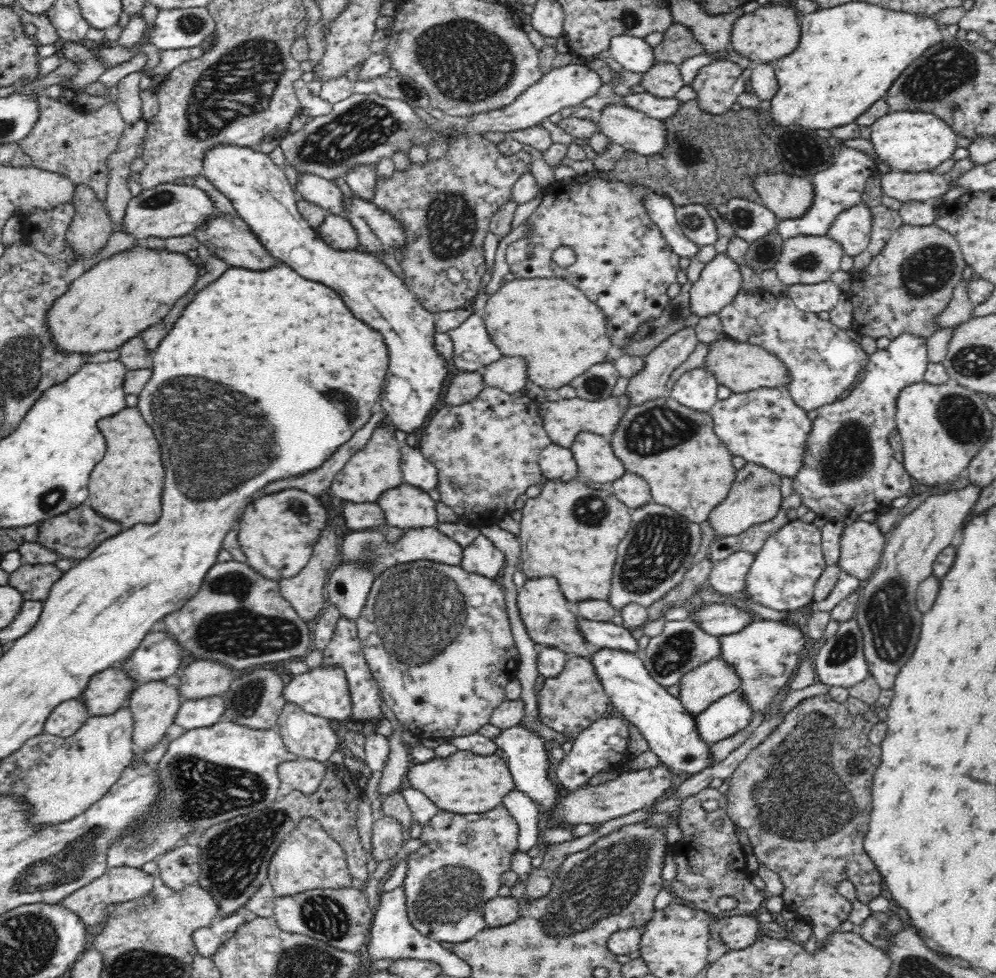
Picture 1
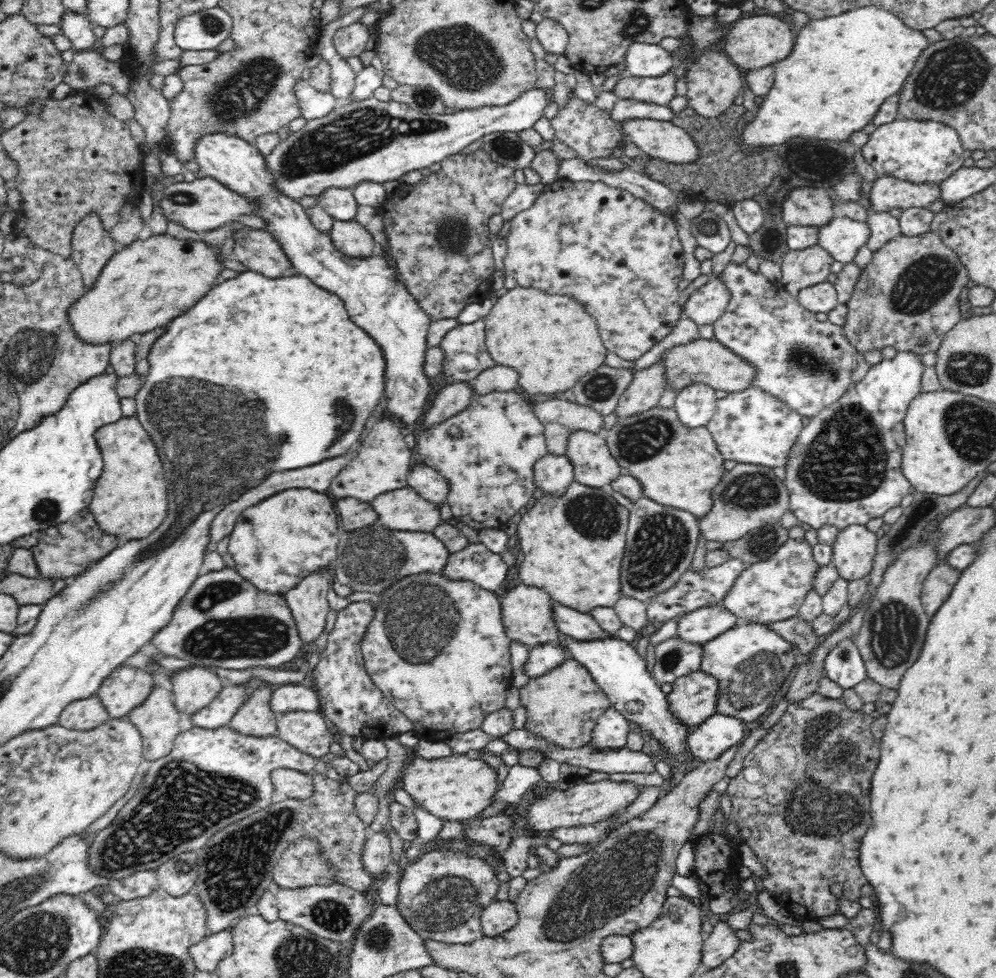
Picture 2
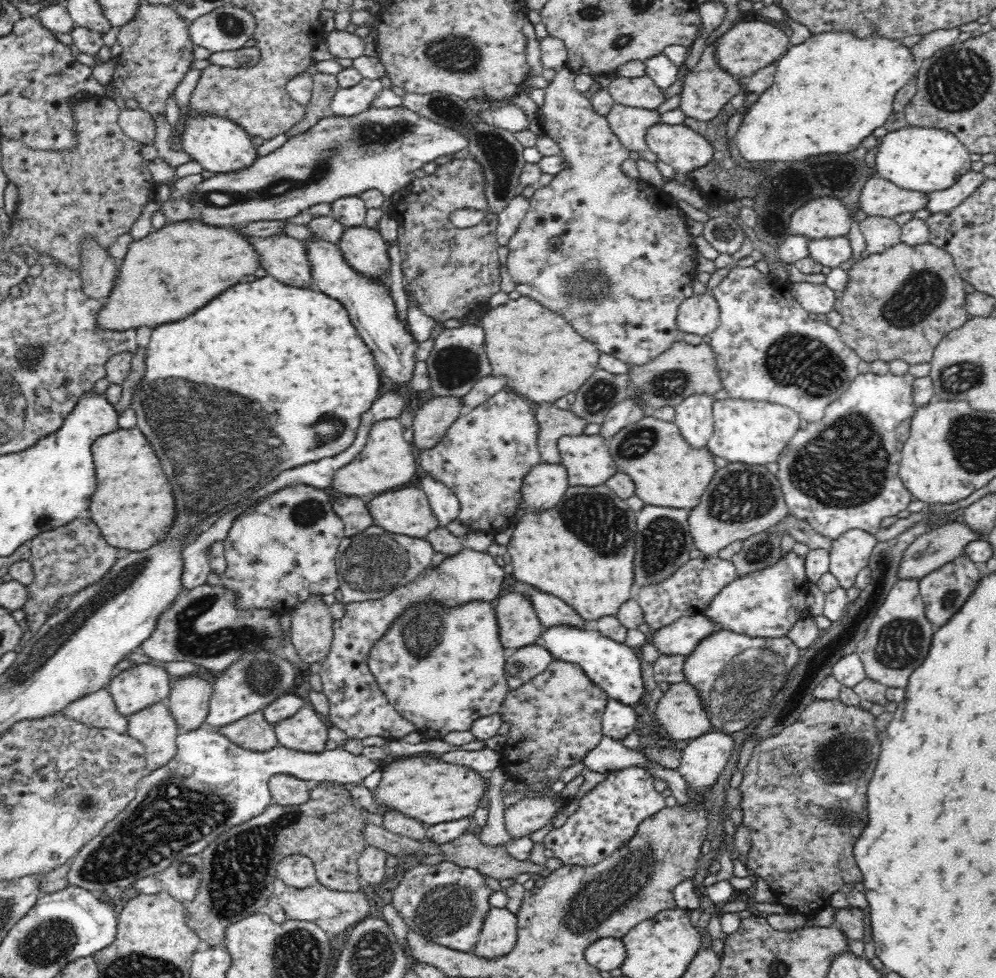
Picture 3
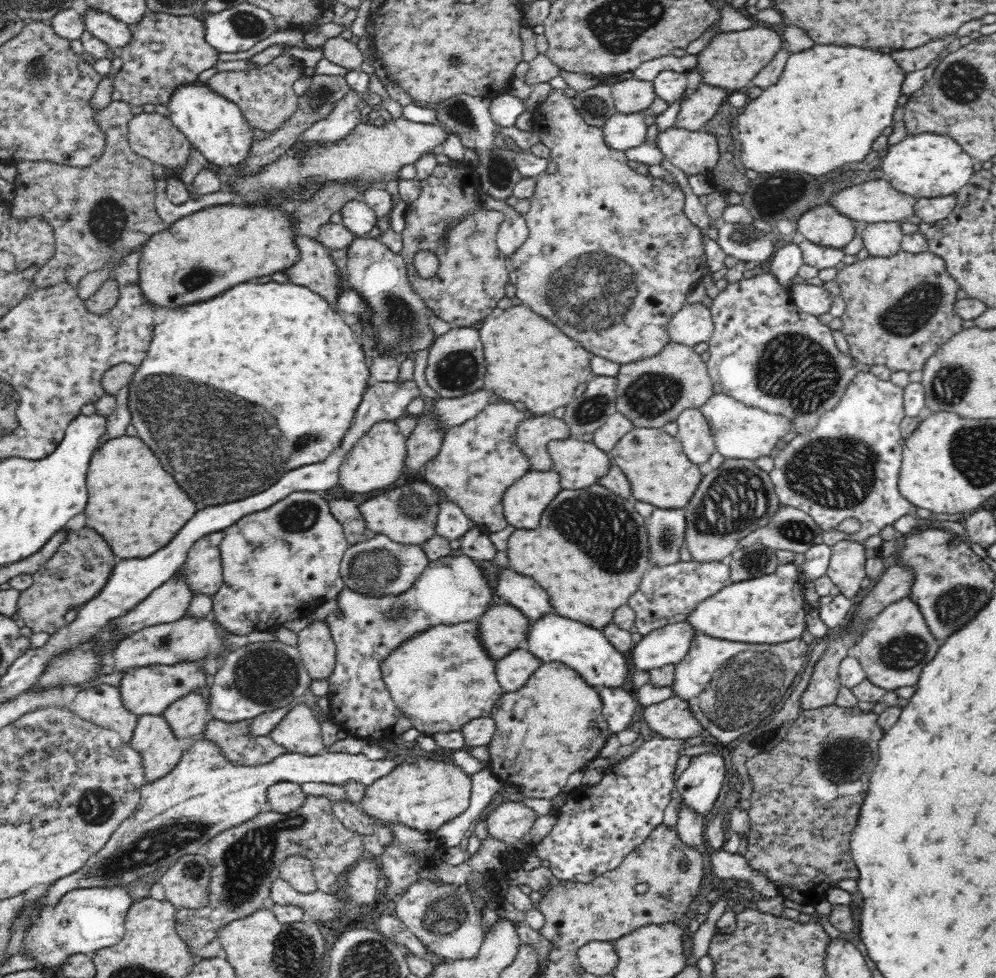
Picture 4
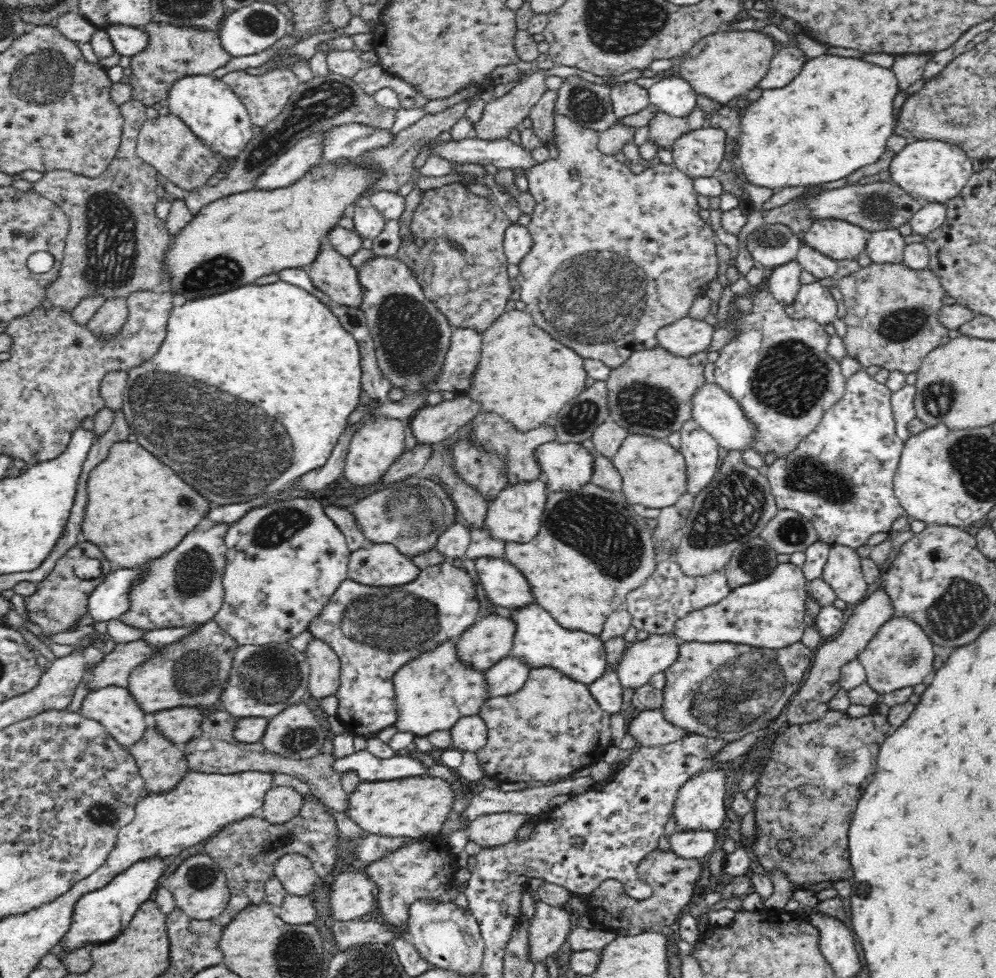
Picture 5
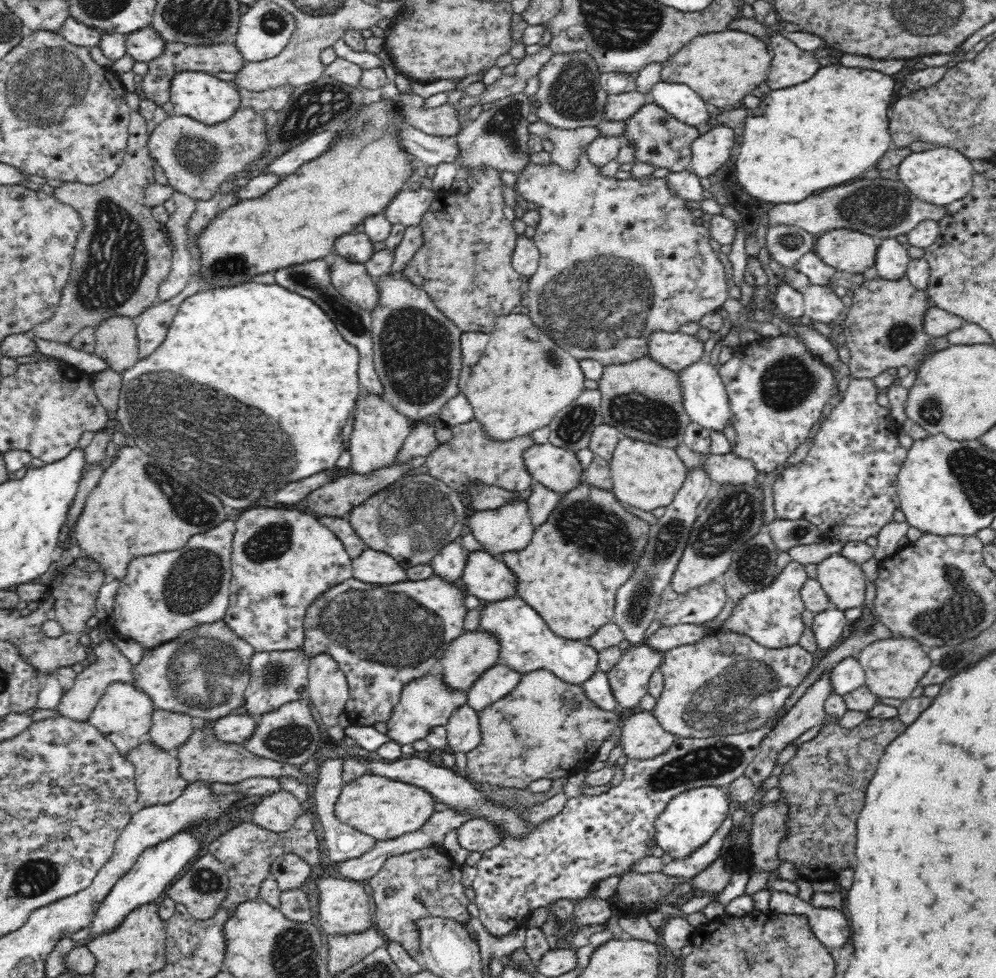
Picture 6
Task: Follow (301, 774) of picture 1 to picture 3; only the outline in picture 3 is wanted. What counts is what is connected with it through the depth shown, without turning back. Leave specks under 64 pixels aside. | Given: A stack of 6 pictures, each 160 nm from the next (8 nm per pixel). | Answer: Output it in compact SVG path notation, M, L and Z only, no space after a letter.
M274 775L269 780L269 789L272 803L283 807L304 804L310 798L306 781L297 779L295 776Z

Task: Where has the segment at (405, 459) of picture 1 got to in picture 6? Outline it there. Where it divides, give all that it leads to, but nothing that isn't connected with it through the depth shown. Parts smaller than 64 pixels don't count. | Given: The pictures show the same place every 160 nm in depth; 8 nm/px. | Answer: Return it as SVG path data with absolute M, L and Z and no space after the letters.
M452 541L429 564L433 568L433 575L438 576L439 580L456 584L457 580L463 576L465 565L470 554L470 550L462 547L460 542Z

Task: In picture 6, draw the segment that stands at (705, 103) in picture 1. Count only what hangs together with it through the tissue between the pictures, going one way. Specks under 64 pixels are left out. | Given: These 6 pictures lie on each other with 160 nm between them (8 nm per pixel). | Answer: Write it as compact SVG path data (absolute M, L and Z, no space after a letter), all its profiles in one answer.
M648 102L634 116L626 120L625 132L620 135L634 145L632 164L642 162L654 168L666 168L670 172L682 172L690 169L692 162L692 146L700 137L694 126L688 126L665 112L658 104Z

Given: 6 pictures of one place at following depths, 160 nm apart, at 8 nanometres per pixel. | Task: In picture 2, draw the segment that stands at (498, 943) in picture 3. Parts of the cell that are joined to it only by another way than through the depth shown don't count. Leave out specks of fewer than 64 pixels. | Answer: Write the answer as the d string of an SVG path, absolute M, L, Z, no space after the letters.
M494 900L481 914L481 931L484 937L497 937L518 924L519 916L515 904Z

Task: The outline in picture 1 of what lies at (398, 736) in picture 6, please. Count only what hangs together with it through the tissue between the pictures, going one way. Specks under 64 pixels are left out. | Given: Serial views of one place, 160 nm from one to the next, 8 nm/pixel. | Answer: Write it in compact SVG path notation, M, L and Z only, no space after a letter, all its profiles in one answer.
M420 560L382 572L375 578L365 603L356 619L365 661L382 690L385 704L405 728L419 739L451 739L474 734L490 722L492 711L507 700L506 686L517 678L519 667L519 650L506 612L505 592L495 580L466 572L460 566Z

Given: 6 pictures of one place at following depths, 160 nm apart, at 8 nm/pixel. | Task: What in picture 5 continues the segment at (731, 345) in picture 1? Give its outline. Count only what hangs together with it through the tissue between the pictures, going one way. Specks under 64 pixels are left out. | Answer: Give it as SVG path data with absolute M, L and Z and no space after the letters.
M660 347L652 350L634 352L630 358L619 366L611 369L605 380L608 394L609 420L612 420L628 431L628 434L652 436L656 439L667 440L673 432L679 432L682 425L692 419L692 396L706 381L704 366L708 364L710 350L699 352L697 355L682 358L671 355Z

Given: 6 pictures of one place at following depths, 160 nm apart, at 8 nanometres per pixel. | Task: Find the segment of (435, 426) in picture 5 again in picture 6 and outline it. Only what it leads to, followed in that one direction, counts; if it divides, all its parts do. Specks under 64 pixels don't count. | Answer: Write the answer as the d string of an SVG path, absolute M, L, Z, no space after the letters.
M436 419L414 423L410 434L406 436L402 448L396 454L392 465L401 465L402 463L411 464L417 456L427 457L436 450L439 440L434 436L434 422Z

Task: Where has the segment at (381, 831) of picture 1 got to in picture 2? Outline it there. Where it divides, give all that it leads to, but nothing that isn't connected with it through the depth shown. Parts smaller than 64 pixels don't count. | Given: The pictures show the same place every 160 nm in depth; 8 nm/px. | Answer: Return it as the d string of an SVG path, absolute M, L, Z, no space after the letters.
M370 833L362 850L362 867L372 878L381 878L386 866L391 862L392 848L386 833Z

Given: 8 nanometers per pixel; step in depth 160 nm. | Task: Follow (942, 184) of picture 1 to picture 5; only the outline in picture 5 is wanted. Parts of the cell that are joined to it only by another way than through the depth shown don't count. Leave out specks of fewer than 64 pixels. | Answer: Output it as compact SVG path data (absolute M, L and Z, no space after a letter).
M887 177L880 178L872 183L865 185L854 184L840 186L836 190L826 190L818 194L816 198L807 200L805 208L809 212L812 222L820 219L843 220L850 224L862 227L868 232L876 232L886 229L898 229L902 224L922 210L924 203L910 197L909 194L894 180Z

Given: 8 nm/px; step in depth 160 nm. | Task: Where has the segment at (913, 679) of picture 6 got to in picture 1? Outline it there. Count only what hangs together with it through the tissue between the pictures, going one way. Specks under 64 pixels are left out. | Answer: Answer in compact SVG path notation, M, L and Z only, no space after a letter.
M970 484L964 489L929 496L919 508L915 508L914 512L906 515L900 523L892 528L886 537L887 543L877 570L859 588L860 598L854 618L863 632L863 649L869 666L869 674L882 690L893 688L896 674L908 662L908 658L912 656L912 652L916 648L920 628L922 628L922 612L918 609L916 602L918 587L924 580L934 575L933 567L936 558L942 554L944 549L951 546L956 530L962 526L964 518L976 504L980 491L976 485Z

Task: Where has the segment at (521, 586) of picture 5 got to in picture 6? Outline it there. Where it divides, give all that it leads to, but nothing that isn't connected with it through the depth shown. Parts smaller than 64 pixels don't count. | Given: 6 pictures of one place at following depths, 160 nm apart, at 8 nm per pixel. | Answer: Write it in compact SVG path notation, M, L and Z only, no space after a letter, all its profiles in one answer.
M482 550L470 551L461 578L465 587L464 592L477 597L482 603L517 596L517 581L512 570L504 562L496 560L494 556Z

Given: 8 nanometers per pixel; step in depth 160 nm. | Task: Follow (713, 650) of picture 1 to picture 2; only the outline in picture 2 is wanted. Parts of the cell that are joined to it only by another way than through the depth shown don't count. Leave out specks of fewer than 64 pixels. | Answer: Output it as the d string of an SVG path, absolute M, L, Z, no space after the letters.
M680 637L670 638L655 648L654 679L658 684L671 685L681 677L689 676L700 668L702 645L690 644Z

